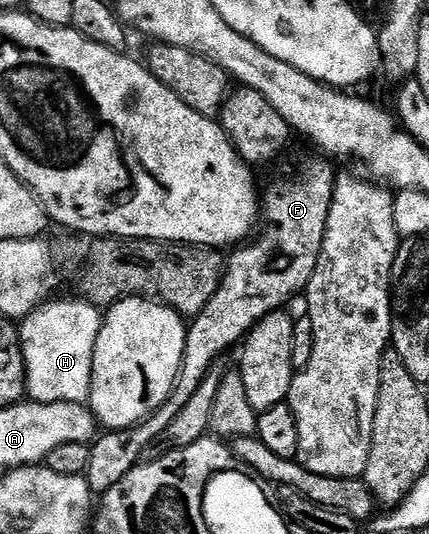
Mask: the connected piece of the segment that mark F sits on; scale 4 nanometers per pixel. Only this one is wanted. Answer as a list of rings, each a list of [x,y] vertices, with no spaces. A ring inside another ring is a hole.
[[[319,158],[307,163],[303,168],[303,173],[296,180],[287,180],[280,188],[273,189],[268,198],[266,195],[265,220],[267,216],[267,229],[264,230],[260,240],[252,239],[246,246],[236,247],[230,253],[232,256],[226,257],[223,277],[217,286],[217,294],[213,294],[213,298],[209,298],[205,310],[201,310],[198,316],[190,321],[179,377],[175,379],[175,385],[167,401],[153,415],[146,416],[142,423],[131,428],[106,431],[90,447],[89,466],[85,475],[87,485],[94,495],[102,496],[138,464],[145,446],[159,439],[164,430],[179,417],[181,409],[189,403],[189,398],[193,398],[193,394],[197,394],[203,379],[212,375],[214,368],[211,367],[218,362],[219,355],[226,348],[233,347],[235,343],[236,347],[255,325],[261,323],[270,312],[278,312],[287,306],[283,304],[289,303],[298,292],[299,295],[306,293],[309,282],[317,270],[317,262],[321,258],[321,246],[325,242],[325,226],[333,202],[336,179],[337,172],[334,172],[327,161]]]

